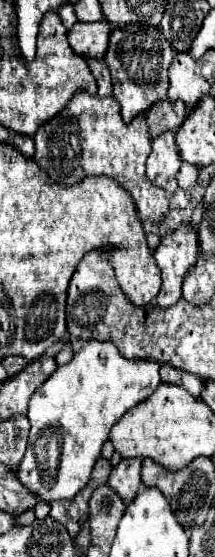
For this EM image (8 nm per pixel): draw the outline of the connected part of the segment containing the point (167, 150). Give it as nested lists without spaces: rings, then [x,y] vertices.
[[[162,135],[162,139],[152,141],[152,153],[146,163],[146,175],[148,179],[166,191],[168,197],[176,191],[176,173],[180,171],[178,161],[178,149],[174,147],[174,135]]]

